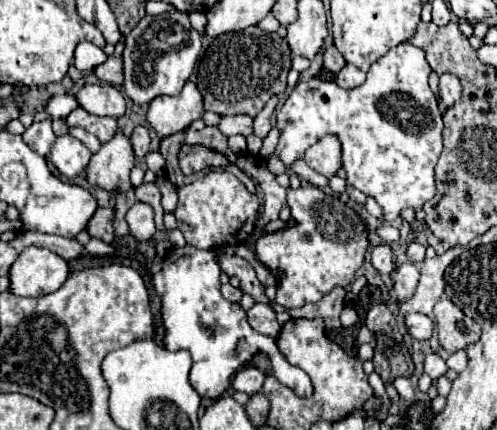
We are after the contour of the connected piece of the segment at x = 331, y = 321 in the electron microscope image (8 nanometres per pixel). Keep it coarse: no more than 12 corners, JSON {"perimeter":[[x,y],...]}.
{"perimeter":[[337,286],[319,302],[289,308],[291,318],[323,318],[325,328],[341,328],[345,290]]}

